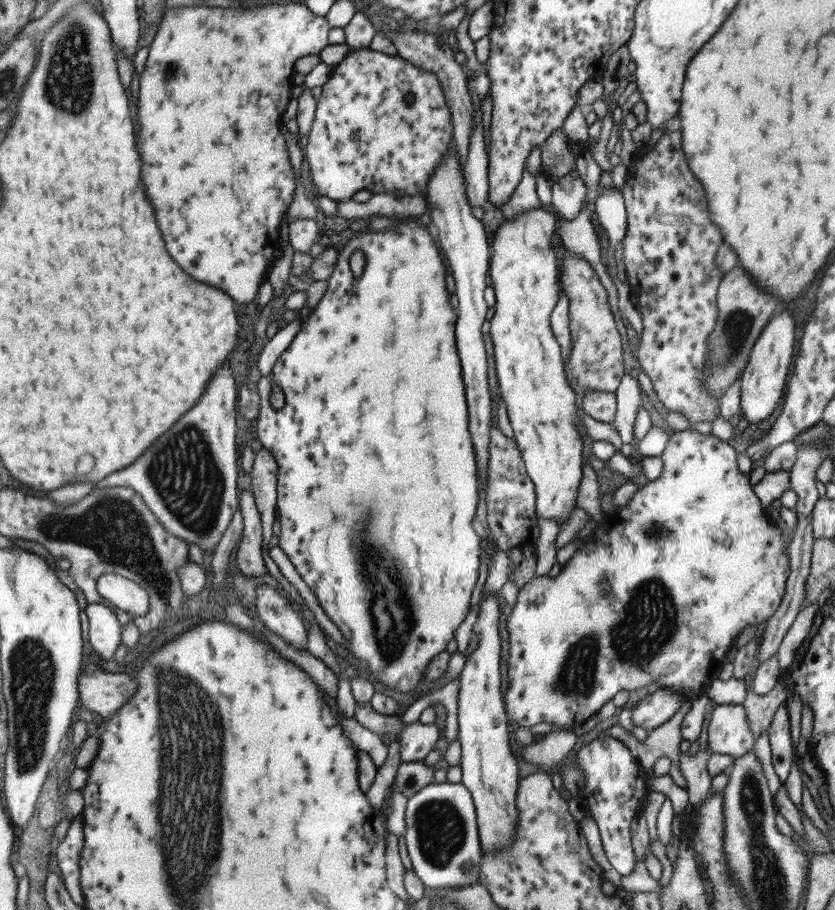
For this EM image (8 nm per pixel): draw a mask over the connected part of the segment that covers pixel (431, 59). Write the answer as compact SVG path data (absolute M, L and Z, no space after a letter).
M392 30L388 33L390 36L387 37L391 40L393 46L395 46L397 50L396 54L399 57L421 70L432 72L439 81L450 112L453 148L459 157L460 169L463 172L462 168L466 161L467 145L470 130L472 129L472 114L474 113L466 89L465 71L454 60L453 52L449 49L449 46L437 39L435 32L431 36L429 34L411 34L411 32L407 32L407 34L393 34Z

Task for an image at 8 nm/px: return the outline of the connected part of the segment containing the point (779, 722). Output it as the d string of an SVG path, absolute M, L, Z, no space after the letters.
M785 703L777 707L767 730L770 758L774 772L782 783L789 774L791 756L791 736L789 735L789 716Z

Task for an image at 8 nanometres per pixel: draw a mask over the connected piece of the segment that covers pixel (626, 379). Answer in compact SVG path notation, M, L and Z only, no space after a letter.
M629 375L620 378L618 387L614 390L616 411L610 425L619 435L623 444L629 444L632 439L633 423L637 409L641 406L641 392L635 379Z

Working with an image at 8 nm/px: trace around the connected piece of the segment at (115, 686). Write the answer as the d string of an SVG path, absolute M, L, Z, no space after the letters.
M83 664L77 676L77 696L81 708L101 716L102 720L111 718L116 710L137 690L135 677L129 674L106 674L95 664Z

